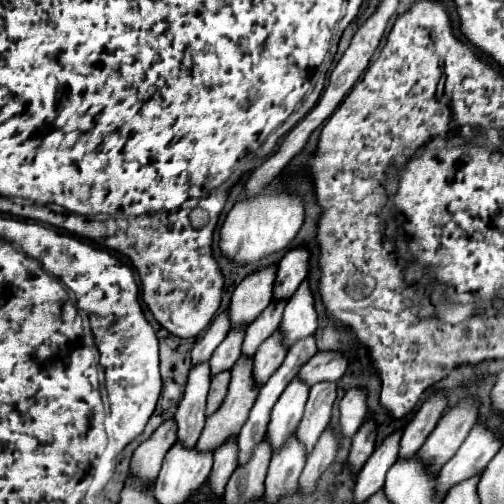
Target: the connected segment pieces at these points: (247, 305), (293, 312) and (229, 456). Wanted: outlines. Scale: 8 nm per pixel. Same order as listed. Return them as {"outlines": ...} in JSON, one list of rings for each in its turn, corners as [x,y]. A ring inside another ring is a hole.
{"outlines":[[[[271,264],[245,276],[237,284],[229,306],[231,326],[251,324],[259,316],[259,312],[273,300],[275,276],[277,276],[277,264]]],[[[303,280],[297,292],[289,298],[285,306],[283,322],[281,322],[281,332],[285,334],[287,348],[295,340],[313,334],[317,330],[315,320],[317,320],[317,312],[313,306],[313,290],[311,290],[309,280]]],[[[237,438],[233,440],[225,440],[217,452],[215,452],[215,464],[209,476],[211,482],[211,490],[215,496],[223,496],[225,492],[225,484],[231,478],[233,470],[237,468],[237,456],[239,456],[239,446],[237,446]]]]}

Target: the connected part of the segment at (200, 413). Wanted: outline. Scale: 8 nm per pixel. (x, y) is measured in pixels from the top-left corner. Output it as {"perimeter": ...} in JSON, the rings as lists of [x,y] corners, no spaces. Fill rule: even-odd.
{"perimeter":[[[199,362],[191,368],[185,394],[175,414],[179,424],[177,438],[183,444],[195,446],[199,440],[199,434],[203,430],[203,420],[205,420],[205,398],[209,390],[209,380],[211,380],[211,370],[207,362]]]}

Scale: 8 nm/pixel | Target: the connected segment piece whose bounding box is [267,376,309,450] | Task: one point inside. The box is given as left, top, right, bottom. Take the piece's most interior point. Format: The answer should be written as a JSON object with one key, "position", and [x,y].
{"position":[286,414]}

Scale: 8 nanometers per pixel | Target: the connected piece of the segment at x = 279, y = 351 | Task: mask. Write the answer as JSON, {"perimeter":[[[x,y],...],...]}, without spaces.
{"perimeter":[[[279,330],[273,332],[267,340],[263,340],[263,344],[257,348],[255,354],[255,366],[253,366],[253,376],[259,384],[265,384],[267,378],[281,366],[287,348],[283,346],[283,338],[279,338]]]}

